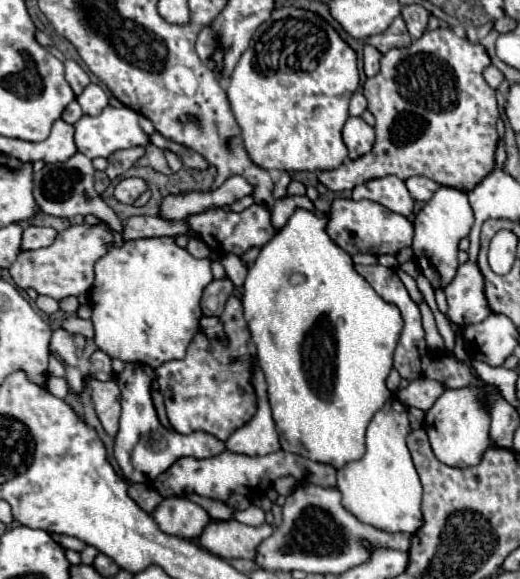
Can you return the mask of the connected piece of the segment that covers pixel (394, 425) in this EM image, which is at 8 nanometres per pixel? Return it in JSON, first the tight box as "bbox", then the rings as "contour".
{"bbox":[337,397,421,533],"contour":[[[391,397],[367,427],[365,455],[337,469],[337,489],[343,495],[343,507],[377,529],[415,533],[421,527],[421,483],[405,445],[409,431],[407,407],[397,397]]]}

